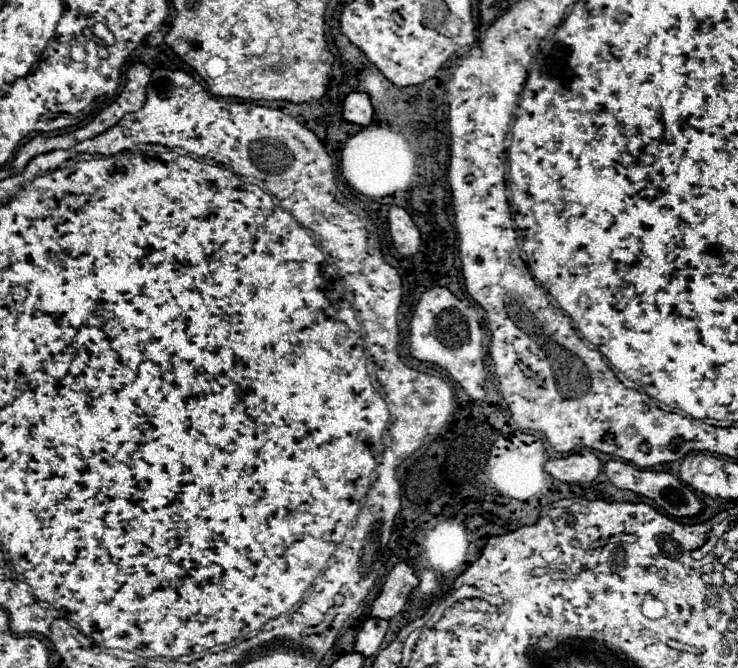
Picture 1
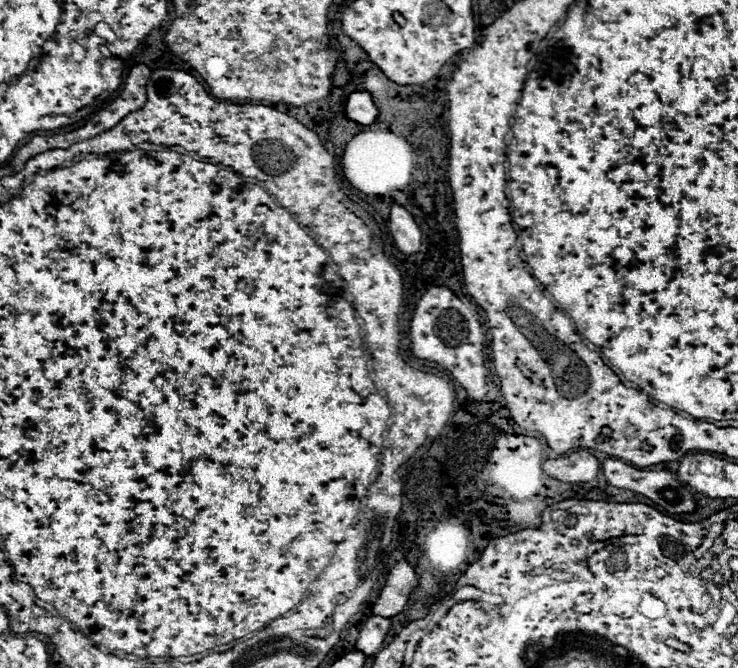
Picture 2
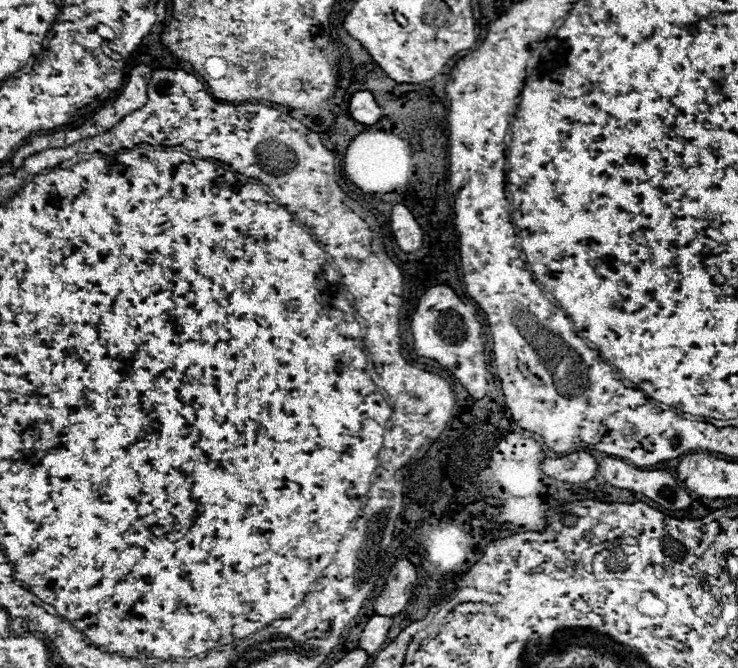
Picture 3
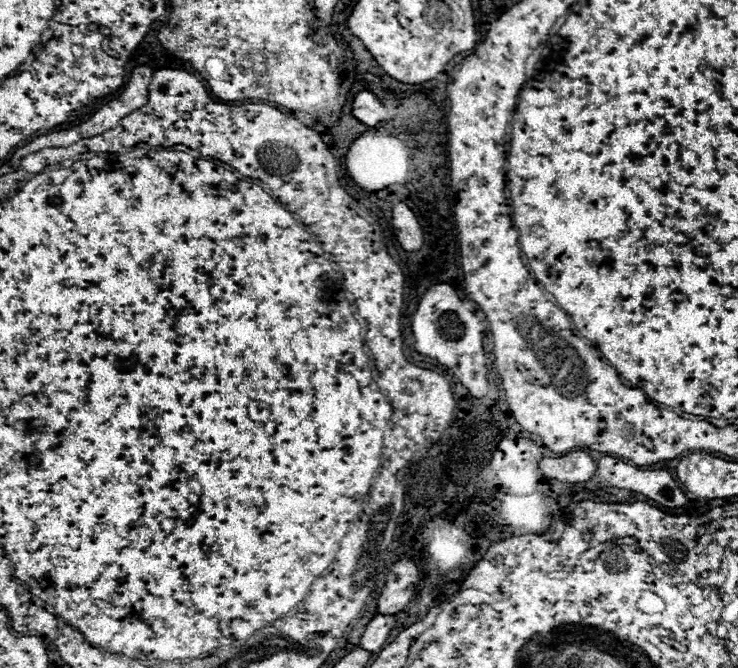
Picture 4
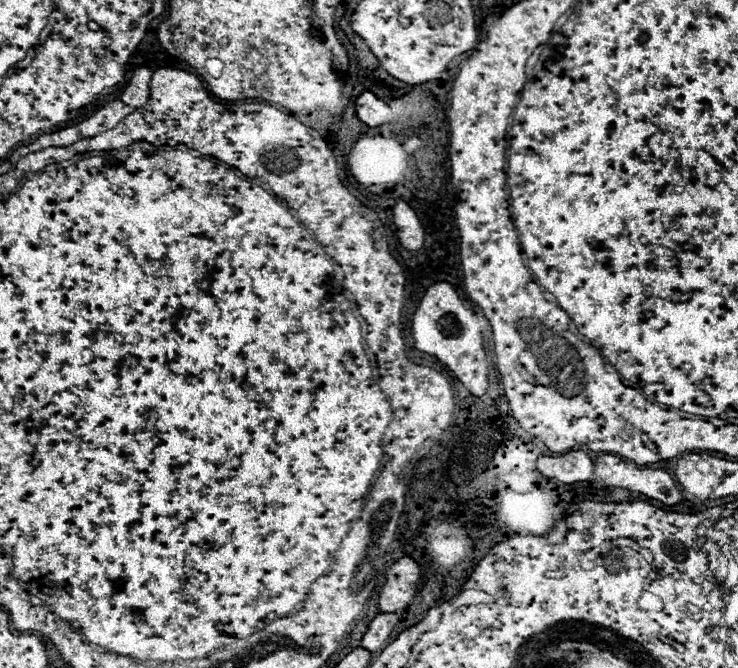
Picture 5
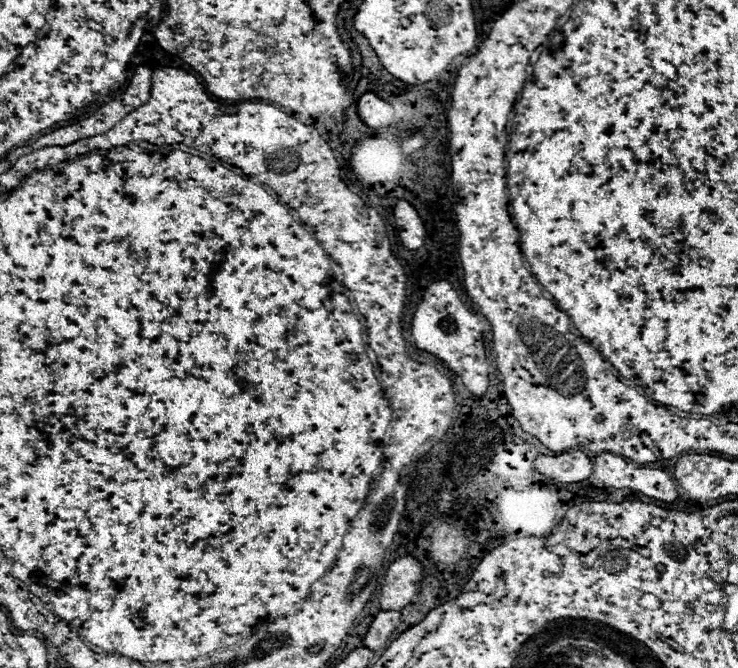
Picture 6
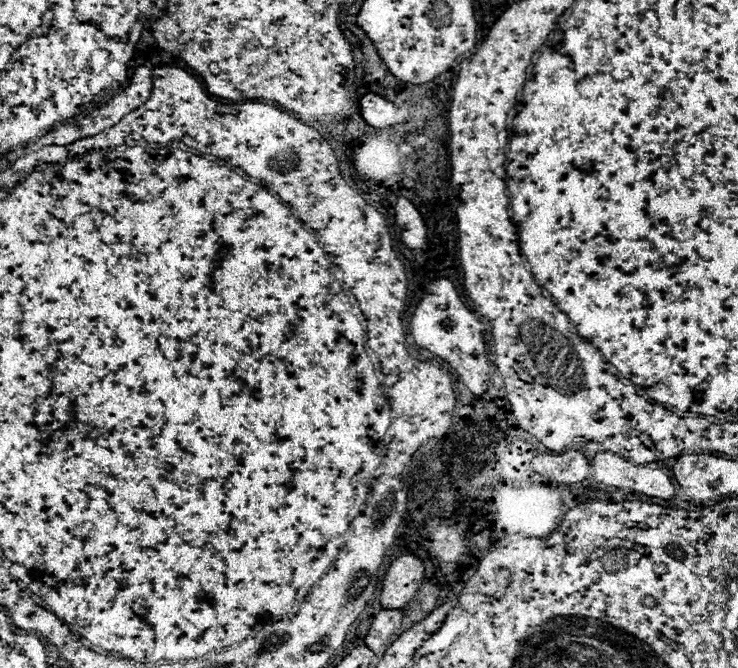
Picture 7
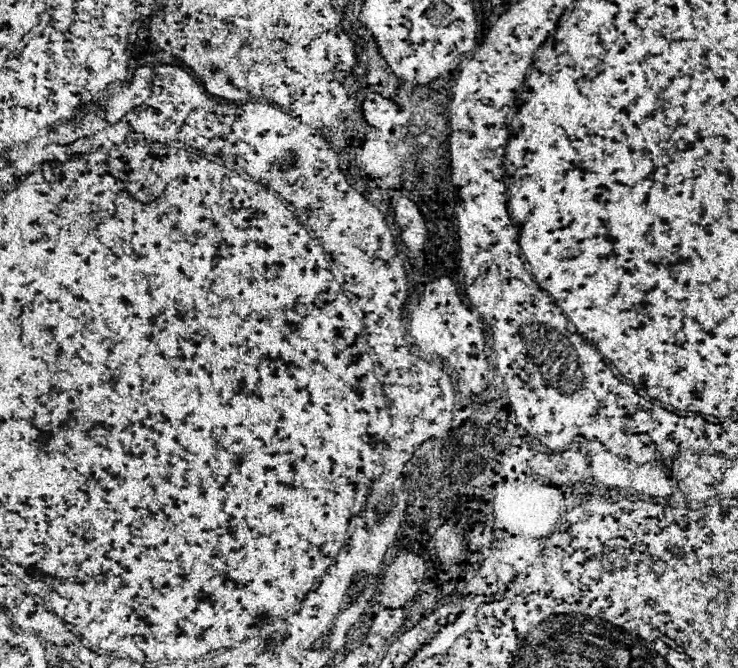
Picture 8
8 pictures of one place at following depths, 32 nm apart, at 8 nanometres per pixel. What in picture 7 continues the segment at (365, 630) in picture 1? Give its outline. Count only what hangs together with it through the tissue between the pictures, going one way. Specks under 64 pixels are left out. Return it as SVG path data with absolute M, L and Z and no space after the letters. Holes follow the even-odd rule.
M380 610L364 638L364 644L374 650L380 652L382 646L386 646L388 638L398 630L398 626L402 624L402 610Z

